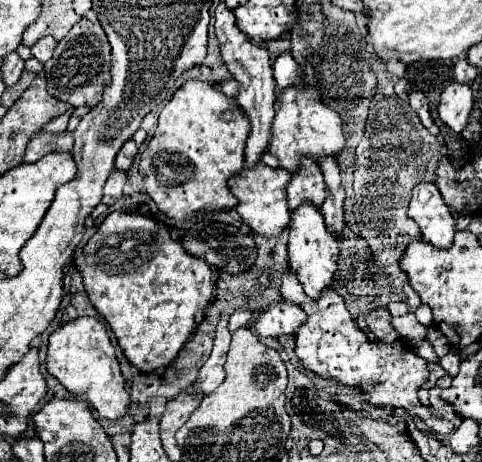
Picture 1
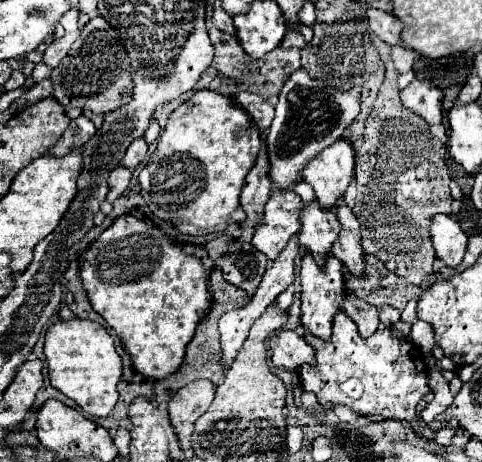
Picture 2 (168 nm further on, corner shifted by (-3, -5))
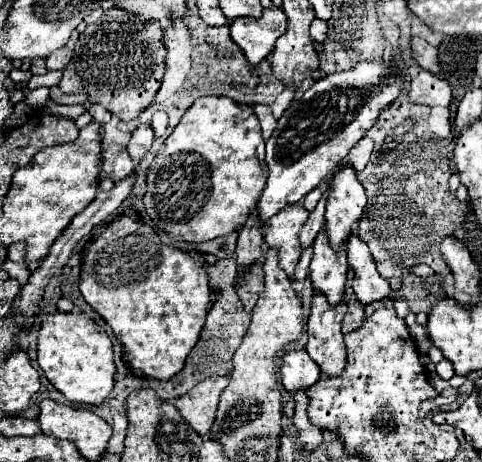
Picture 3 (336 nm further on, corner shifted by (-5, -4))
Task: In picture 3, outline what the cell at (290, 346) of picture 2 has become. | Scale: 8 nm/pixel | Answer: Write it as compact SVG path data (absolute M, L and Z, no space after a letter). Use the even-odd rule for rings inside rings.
M305 349L291 351L283 357L281 379L285 389L295 395L301 389L309 389L319 381L319 365L307 355Z

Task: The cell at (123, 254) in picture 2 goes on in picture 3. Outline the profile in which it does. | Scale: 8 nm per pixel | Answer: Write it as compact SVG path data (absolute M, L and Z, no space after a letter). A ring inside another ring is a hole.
M131 217L115 219L87 249L79 289L123 343L129 365L159 381L183 369L211 303L205 269L189 253L163 245L149 225Z

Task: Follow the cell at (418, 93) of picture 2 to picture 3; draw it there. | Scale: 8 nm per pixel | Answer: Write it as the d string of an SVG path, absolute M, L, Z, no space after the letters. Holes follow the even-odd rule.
M419 71L419 75L411 79L409 85L409 101L429 107L435 105L447 107L451 101L451 87L445 79L439 79L429 71Z

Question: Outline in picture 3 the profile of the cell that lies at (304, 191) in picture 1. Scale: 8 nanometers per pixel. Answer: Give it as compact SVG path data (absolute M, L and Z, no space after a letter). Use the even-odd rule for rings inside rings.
M319 233L313 243L313 259L309 267L309 277L313 281L313 289L323 293L327 301L335 307L343 301L345 293L345 277L347 277L347 253L341 247L339 251L331 249L325 233Z

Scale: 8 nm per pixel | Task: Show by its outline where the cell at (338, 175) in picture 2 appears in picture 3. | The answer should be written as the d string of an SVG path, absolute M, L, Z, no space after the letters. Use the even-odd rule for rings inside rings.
M341 167L331 177L331 189L325 213L325 233L331 247L339 249L347 243L355 225L365 217L367 195L351 167Z

